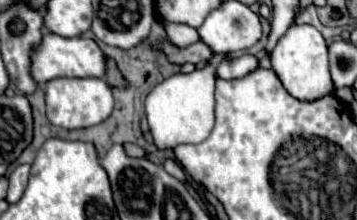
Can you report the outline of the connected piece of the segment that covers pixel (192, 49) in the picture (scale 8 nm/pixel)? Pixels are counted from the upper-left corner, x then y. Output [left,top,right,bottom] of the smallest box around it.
[162,42,212,64]

